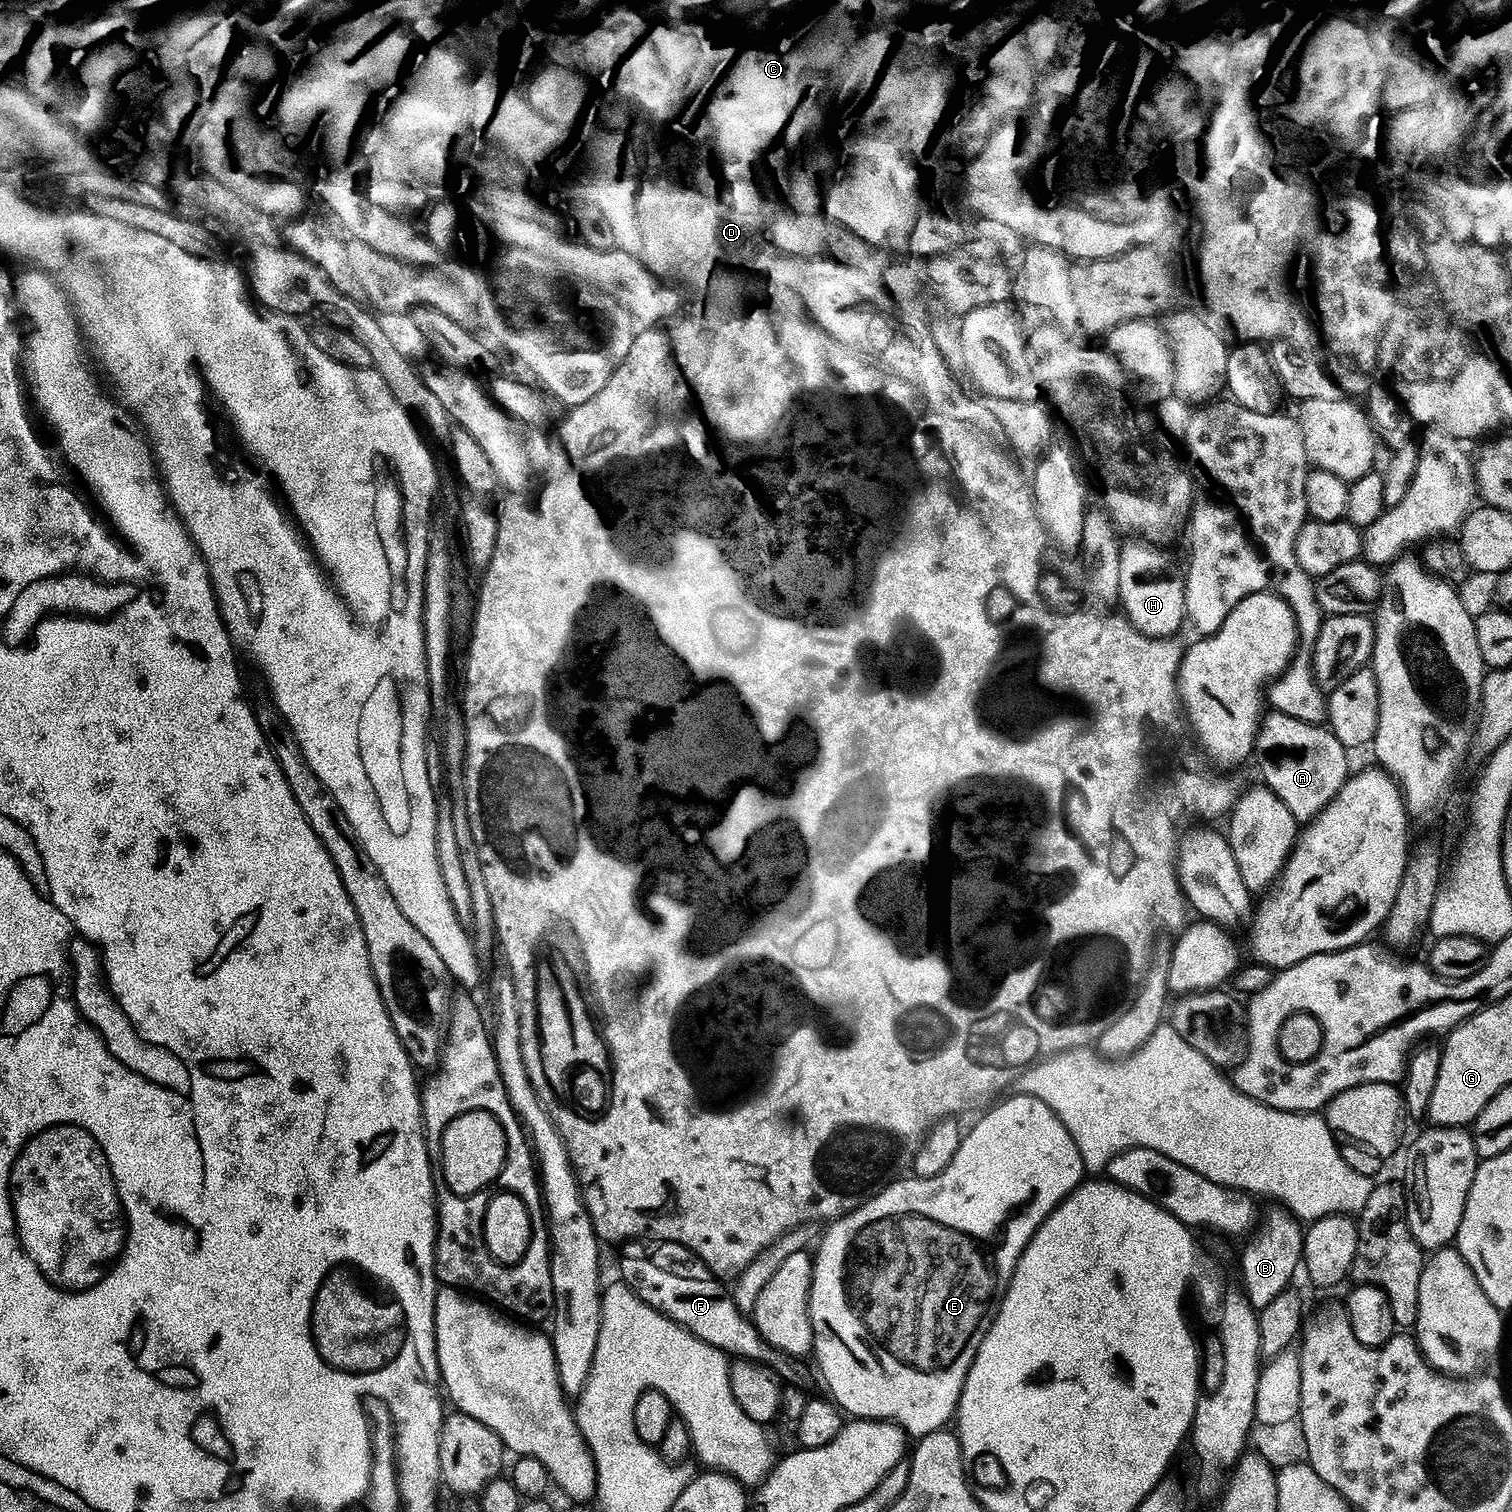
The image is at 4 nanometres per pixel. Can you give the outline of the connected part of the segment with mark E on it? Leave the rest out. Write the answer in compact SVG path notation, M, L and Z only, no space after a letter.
M1015 1094L1009 1100L1001 1099L1001 1104L993 1103L988 1113L963 1133L953 1160L934 1177L897 1178L884 1185L875 1196L869 1196L860 1207L846 1213L840 1219L831 1221L824 1237L815 1245L812 1262L812 1285L808 1309L812 1323L812 1352L820 1367L820 1376L828 1387L827 1395L837 1408L849 1417L861 1420L891 1420L903 1428L909 1437L919 1438L931 1432L941 1431L944 1424L953 1419L956 1403L960 1401L960 1391L966 1382L966 1374L974 1362L974 1354L980 1345L982 1329L986 1321L995 1313L1000 1299L1006 1294L1010 1278L1016 1269L1018 1258L1030 1238L1042 1226L1046 1217L1085 1179L1084 1159L1066 1126L1042 1102L1033 1096Z

